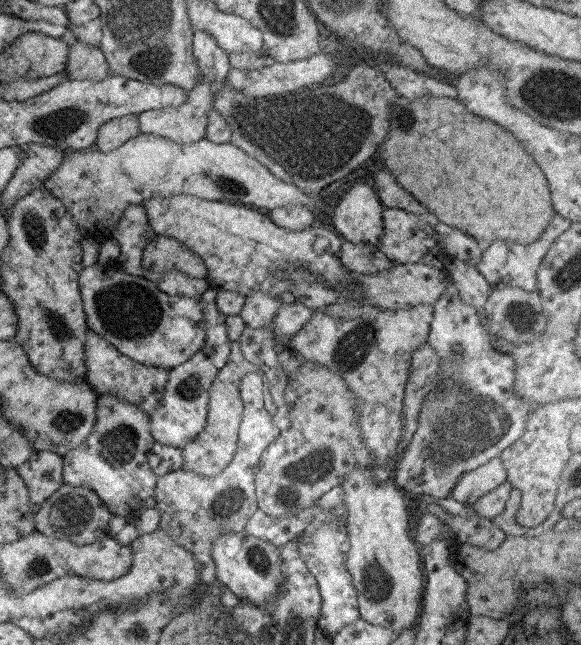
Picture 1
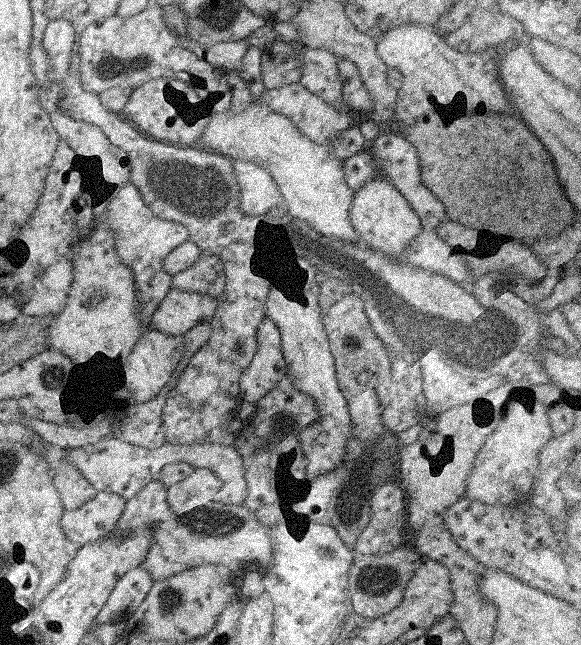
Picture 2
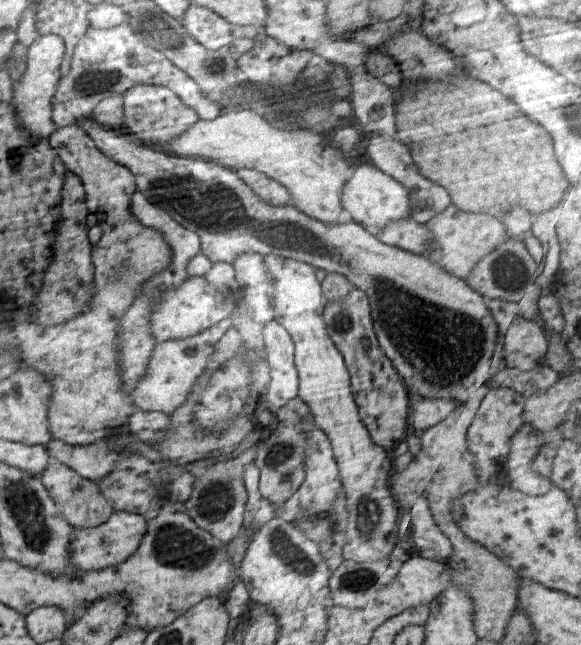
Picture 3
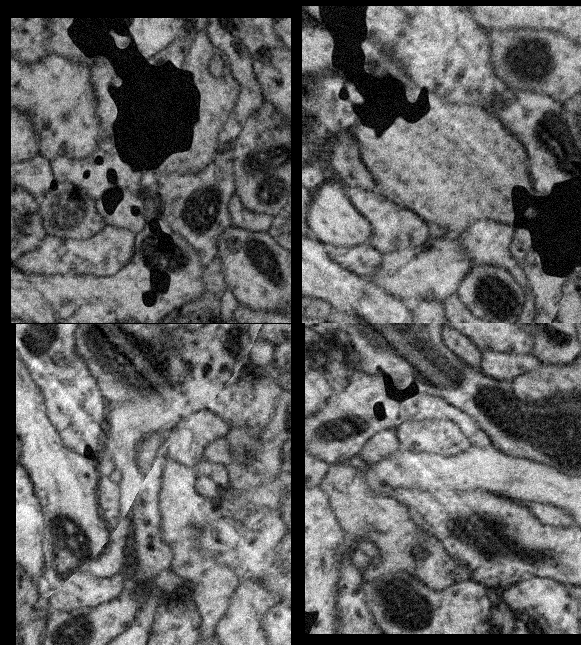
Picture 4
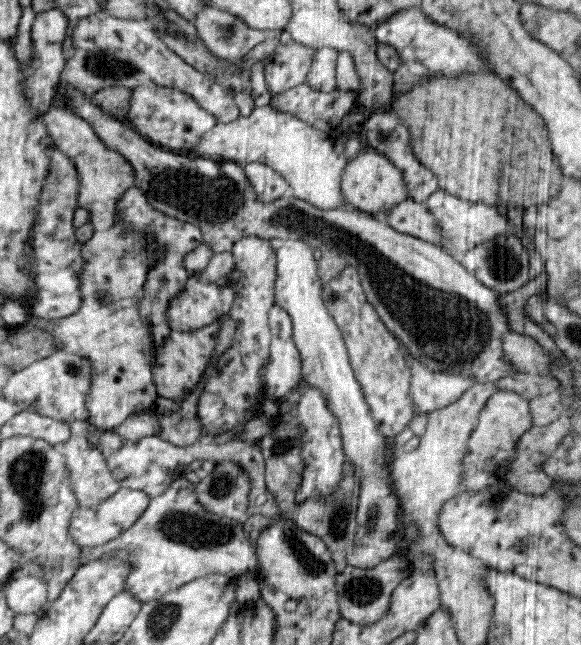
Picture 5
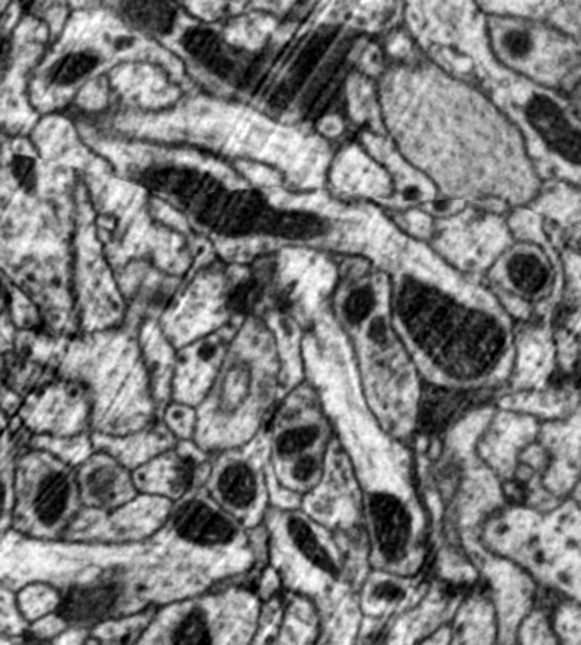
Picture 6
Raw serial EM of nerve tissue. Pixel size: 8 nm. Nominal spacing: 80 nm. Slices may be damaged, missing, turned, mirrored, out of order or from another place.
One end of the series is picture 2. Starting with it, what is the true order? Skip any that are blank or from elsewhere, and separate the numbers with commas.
2, 5, 3, 6, 4, 1

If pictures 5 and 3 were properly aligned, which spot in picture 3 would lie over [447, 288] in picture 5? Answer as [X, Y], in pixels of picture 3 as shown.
[453, 306]

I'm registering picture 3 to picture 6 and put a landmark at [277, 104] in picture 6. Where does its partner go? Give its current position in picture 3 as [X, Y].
[288, 123]

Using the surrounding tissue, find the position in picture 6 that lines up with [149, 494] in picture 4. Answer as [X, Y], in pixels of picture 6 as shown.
[453, 495]

